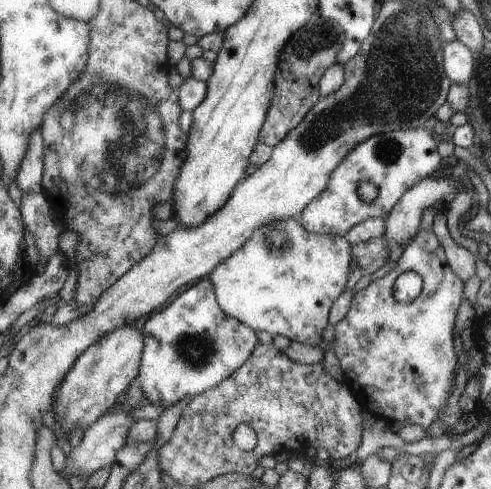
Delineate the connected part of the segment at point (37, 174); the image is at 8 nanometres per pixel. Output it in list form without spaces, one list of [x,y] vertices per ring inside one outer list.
[[[37,128],[31,134],[30,148],[27,148],[27,155],[19,168],[19,175],[15,181],[18,189],[22,193],[43,192],[43,170],[45,170],[45,144],[43,134],[40,128]]]

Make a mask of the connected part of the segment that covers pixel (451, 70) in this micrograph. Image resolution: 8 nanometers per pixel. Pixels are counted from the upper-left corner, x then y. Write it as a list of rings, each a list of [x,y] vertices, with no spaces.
[[[461,40],[445,44],[444,66],[453,84],[469,84],[475,74],[474,54]]]

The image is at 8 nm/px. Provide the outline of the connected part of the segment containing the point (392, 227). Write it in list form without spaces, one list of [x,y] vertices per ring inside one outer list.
[[[427,176],[421,182],[411,186],[395,206],[394,211],[385,220],[389,248],[392,258],[401,258],[415,236],[420,232],[421,216],[425,210],[442,203],[449,194],[457,192],[458,186],[452,186],[443,178]]]

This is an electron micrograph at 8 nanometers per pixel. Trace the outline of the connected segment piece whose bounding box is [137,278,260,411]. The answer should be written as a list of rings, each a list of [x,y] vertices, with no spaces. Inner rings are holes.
[[[209,278],[179,294],[162,312],[145,319],[141,330],[145,346],[137,380],[143,394],[160,411],[223,383],[250,360],[260,344],[251,326],[222,310]]]

